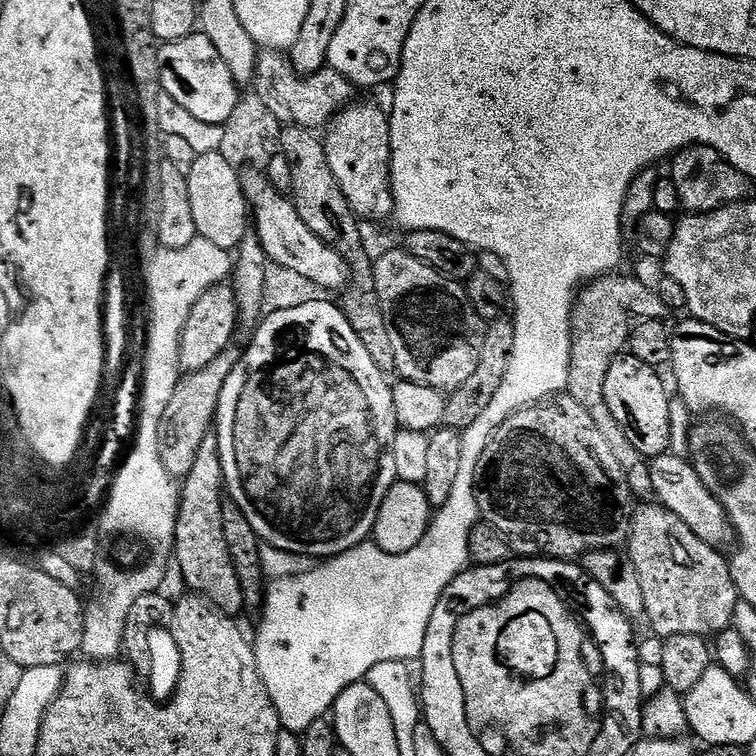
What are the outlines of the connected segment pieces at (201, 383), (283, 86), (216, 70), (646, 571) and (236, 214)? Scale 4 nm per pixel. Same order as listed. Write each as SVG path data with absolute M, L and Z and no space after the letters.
M229 346L210 362L210 366L204 366L202 370L187 373L177 383L170 406L166 407L160 426L160 452L162 465L173 478L183 478L190 474L194 466L194 458L198 454L198 446L213 431L216 423L216 411L218 410L218 398L222 394L222 386L226 386L226 378L234 370L234 366L240 360L241 349Z
M264 50L257 55L255 88L254 96L261 100L274 120L293 128L327 129L333 118L354 100L353 84L338 74L338 70L326 66L314 74L302 76L280 50Z
M199 30L191 32L186 38L161 43L158 66L162 91L170 94L178 106L186 106L186 110L190 110L190 114L202 122L225 125L241 102L242 93L234 74L230 74L214 42L210 42L210 38L206 38Z
M659 502L644 504L641 508L639 505L632 518L632 534L628 538L626 551L641 578L647 623L652 623L653 630L660 638L678 634L715 638L733 627L732 619L741 598L732 577L731 563L721 549L702 542L702 538L698 538L698 534L694 534L694 530L690 530L682 518L678 518L678 514Z
M220 151L211 152L196 157L187 178L196 234L206 238L206 242L214 242L214 246L229 250L239 248L242 238L250 231L250 209L238 168L231 165Z

